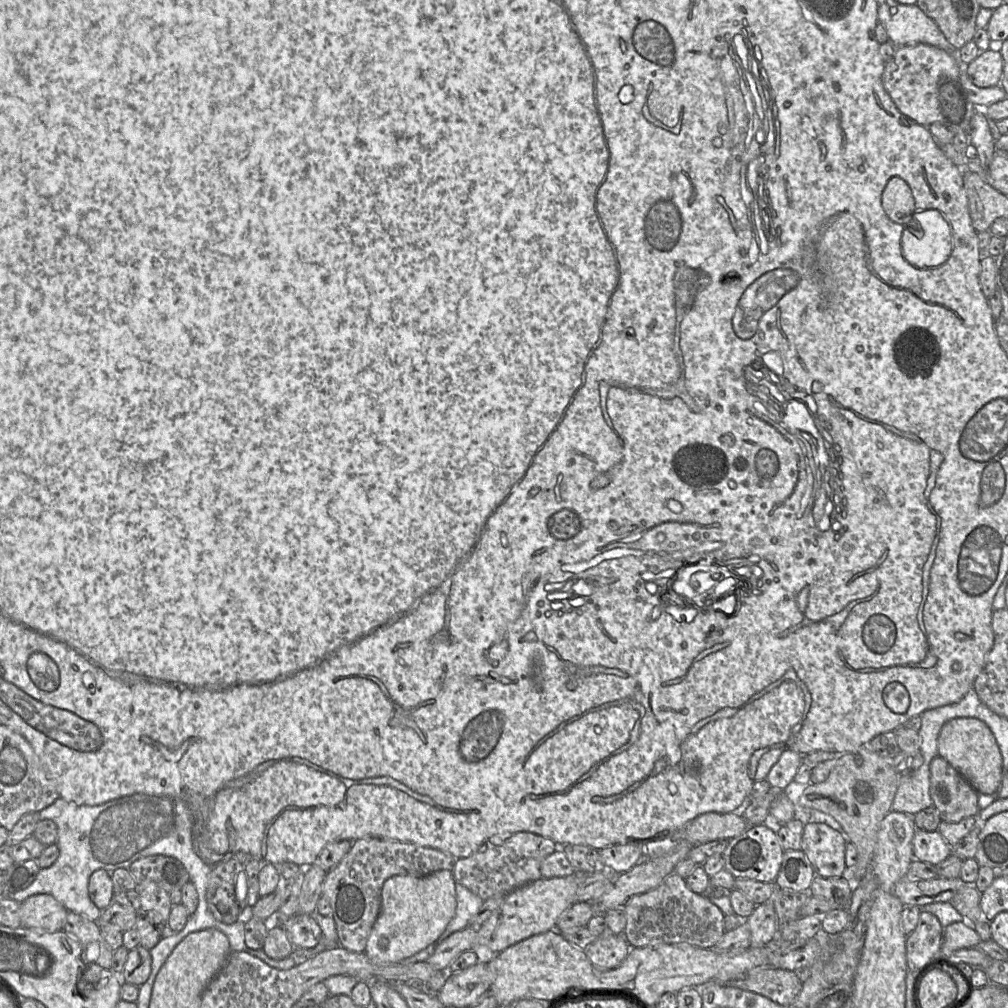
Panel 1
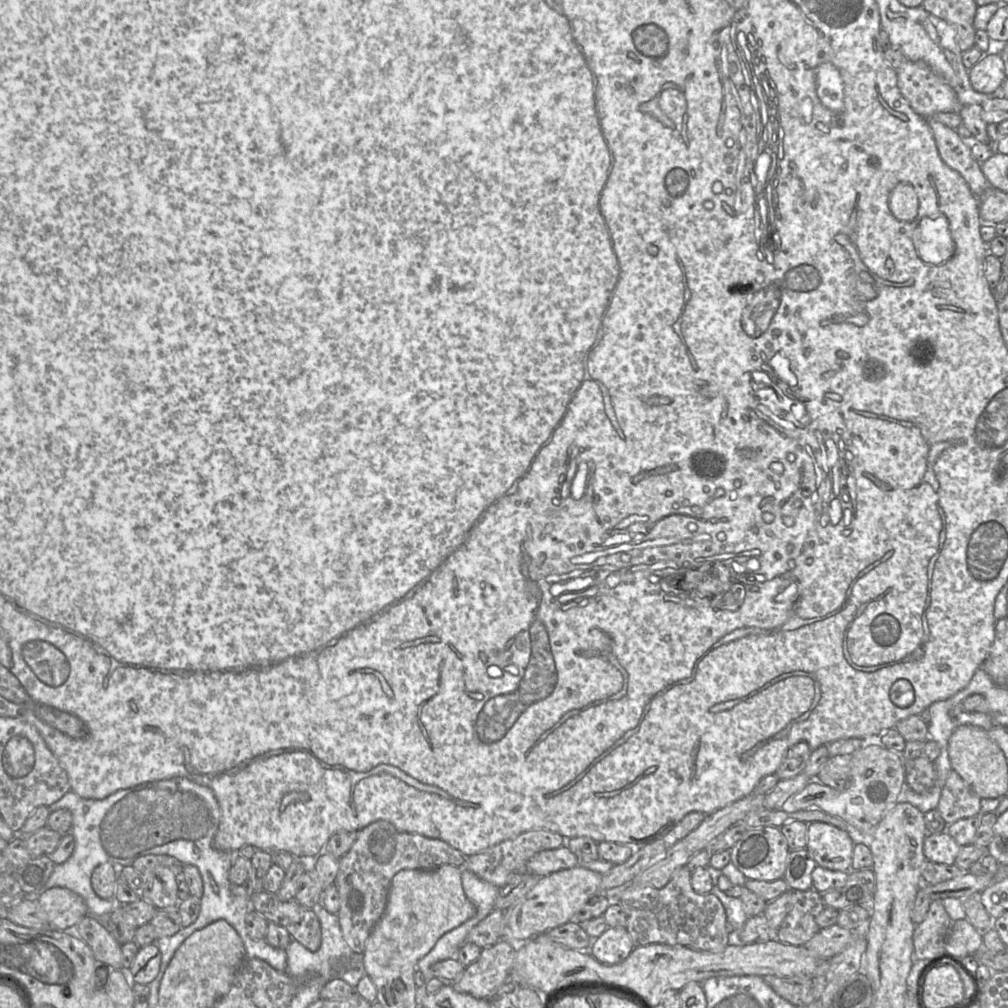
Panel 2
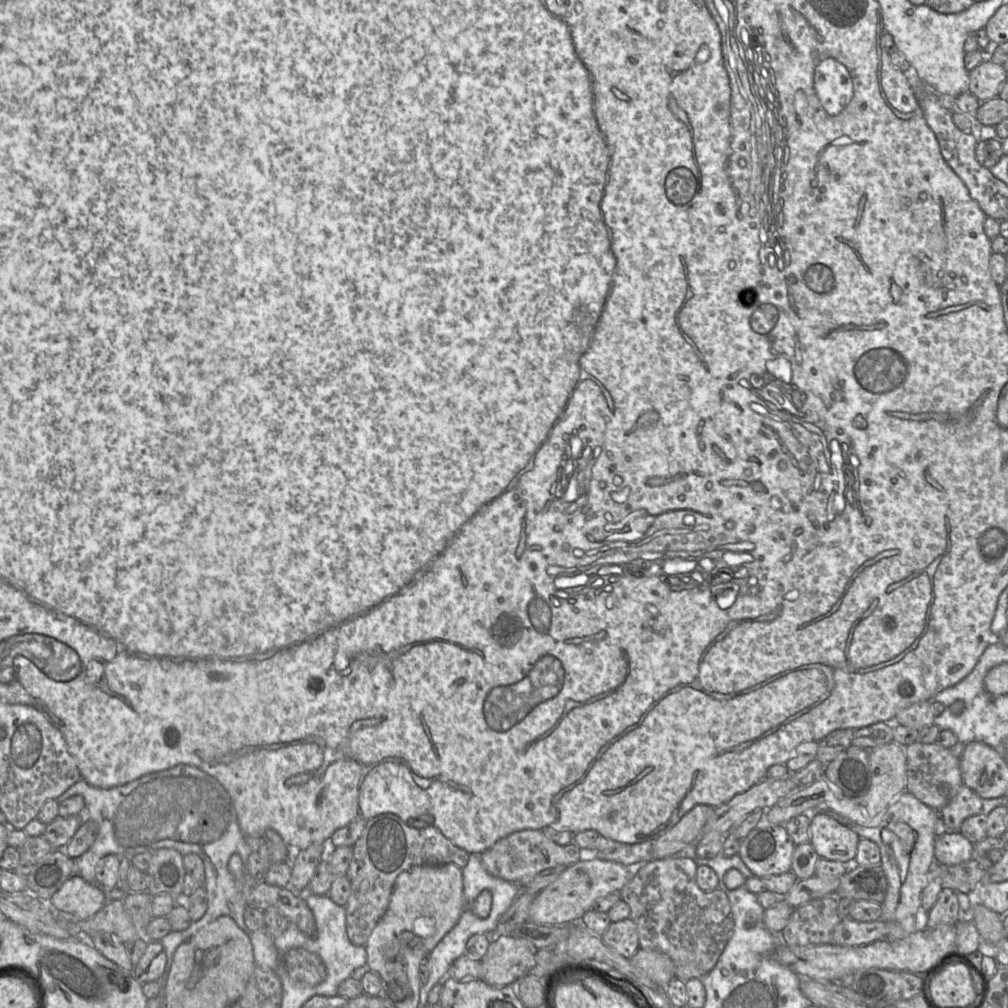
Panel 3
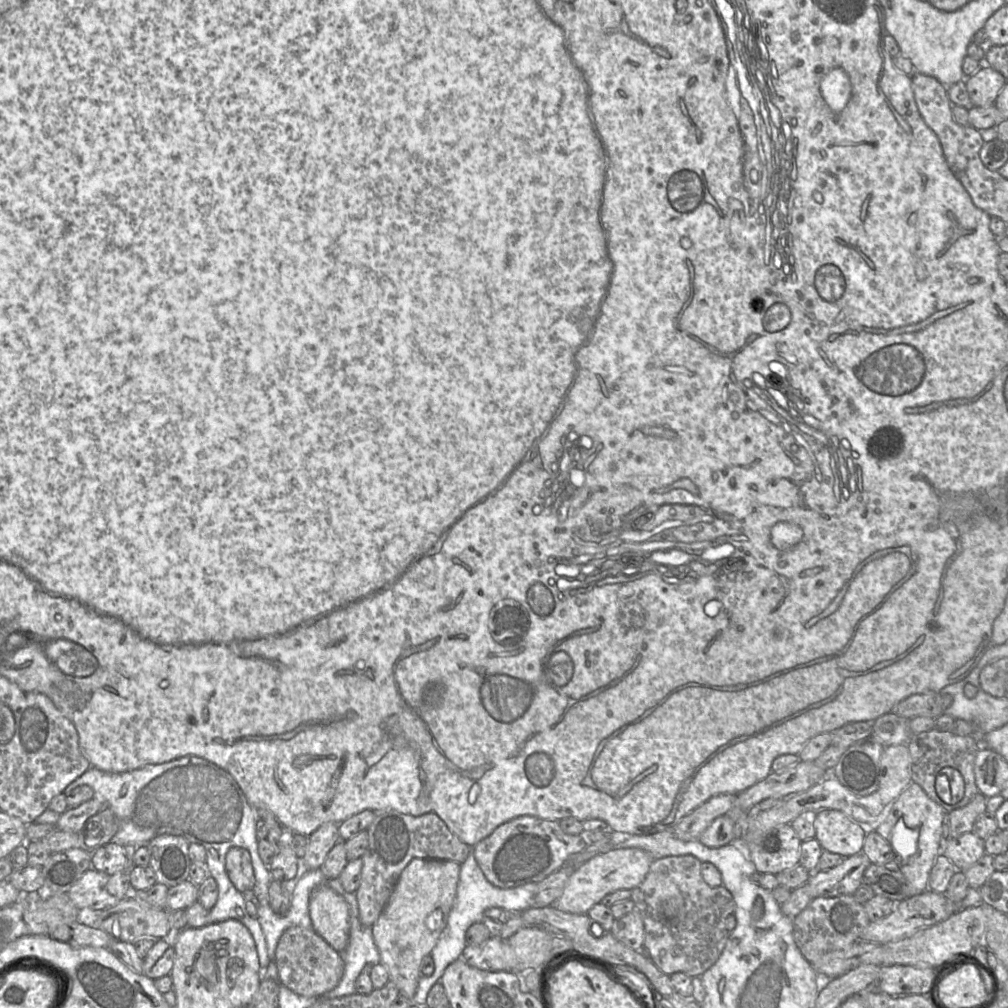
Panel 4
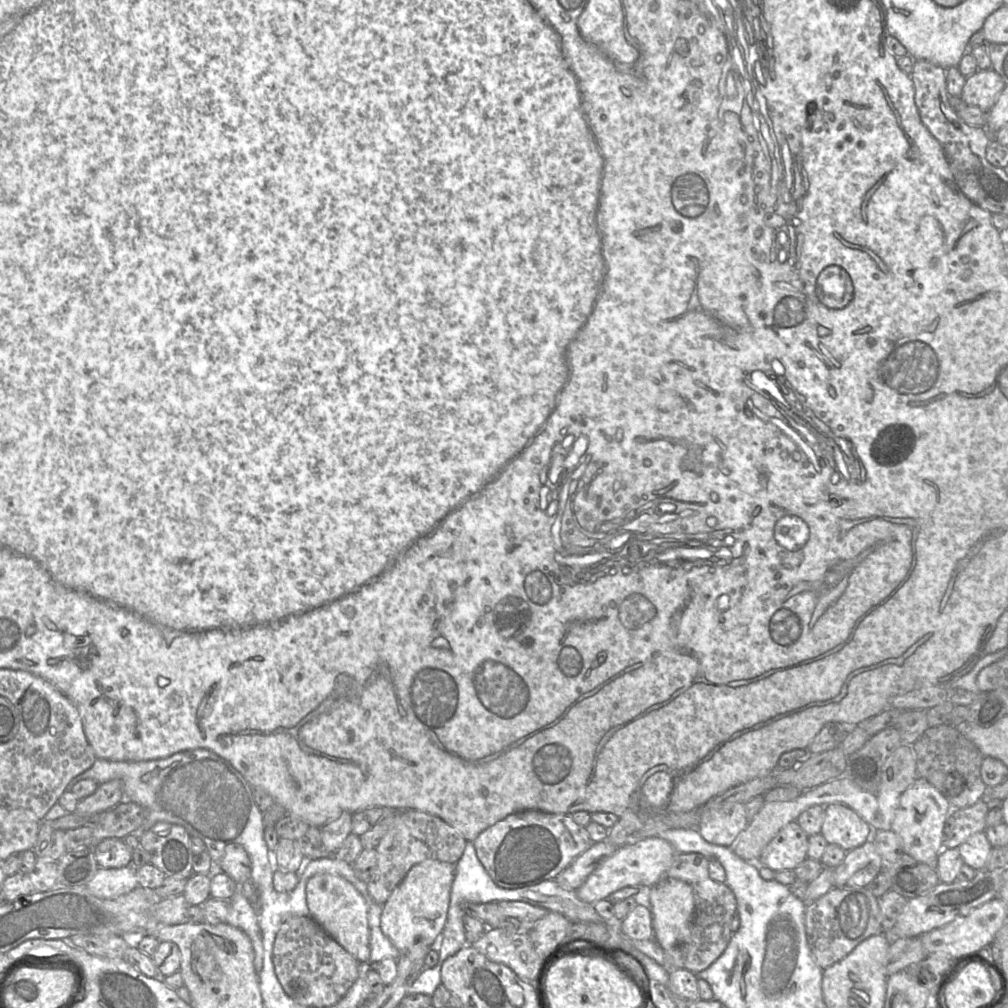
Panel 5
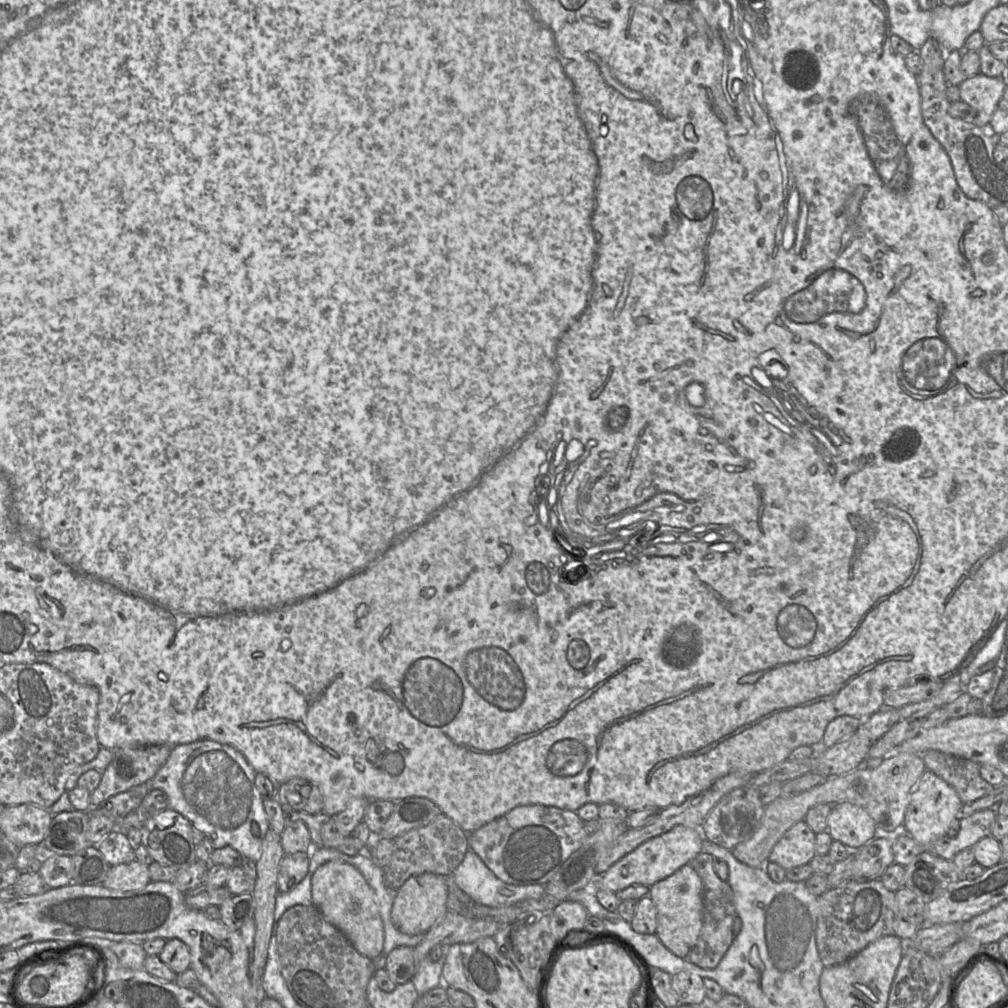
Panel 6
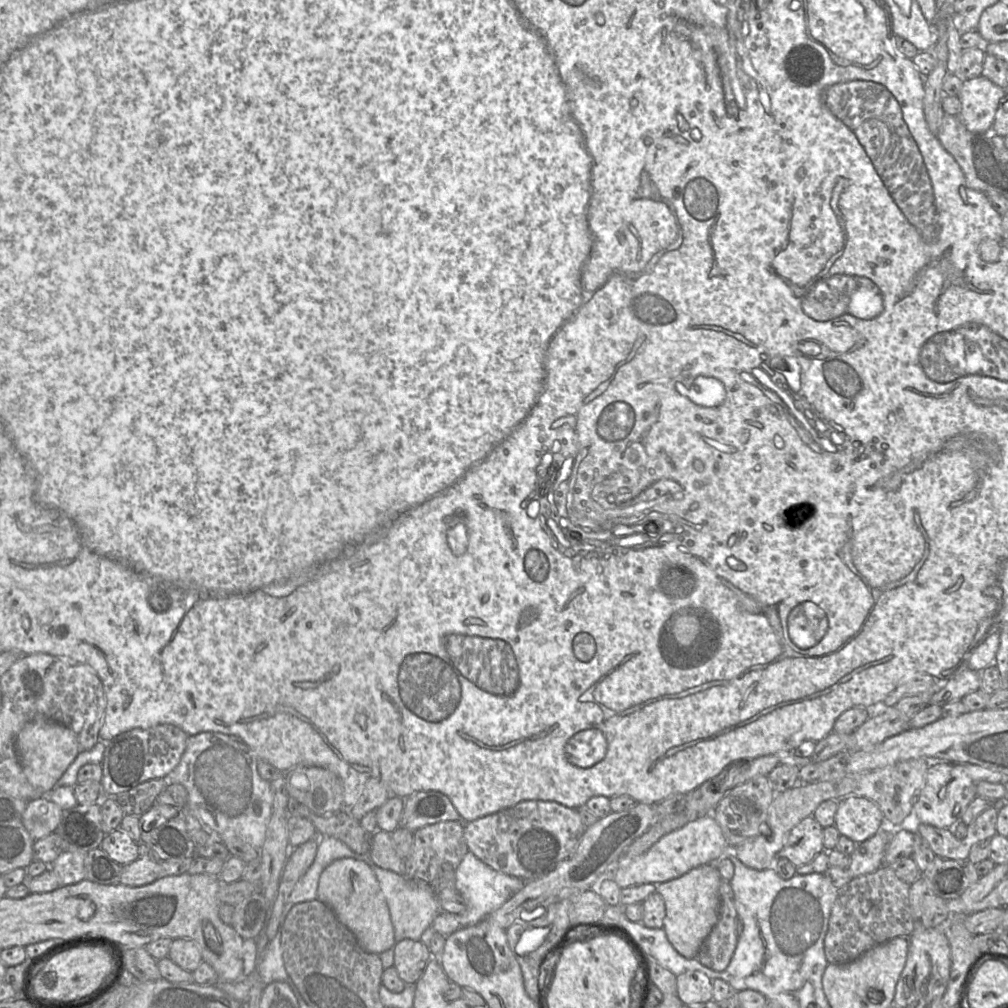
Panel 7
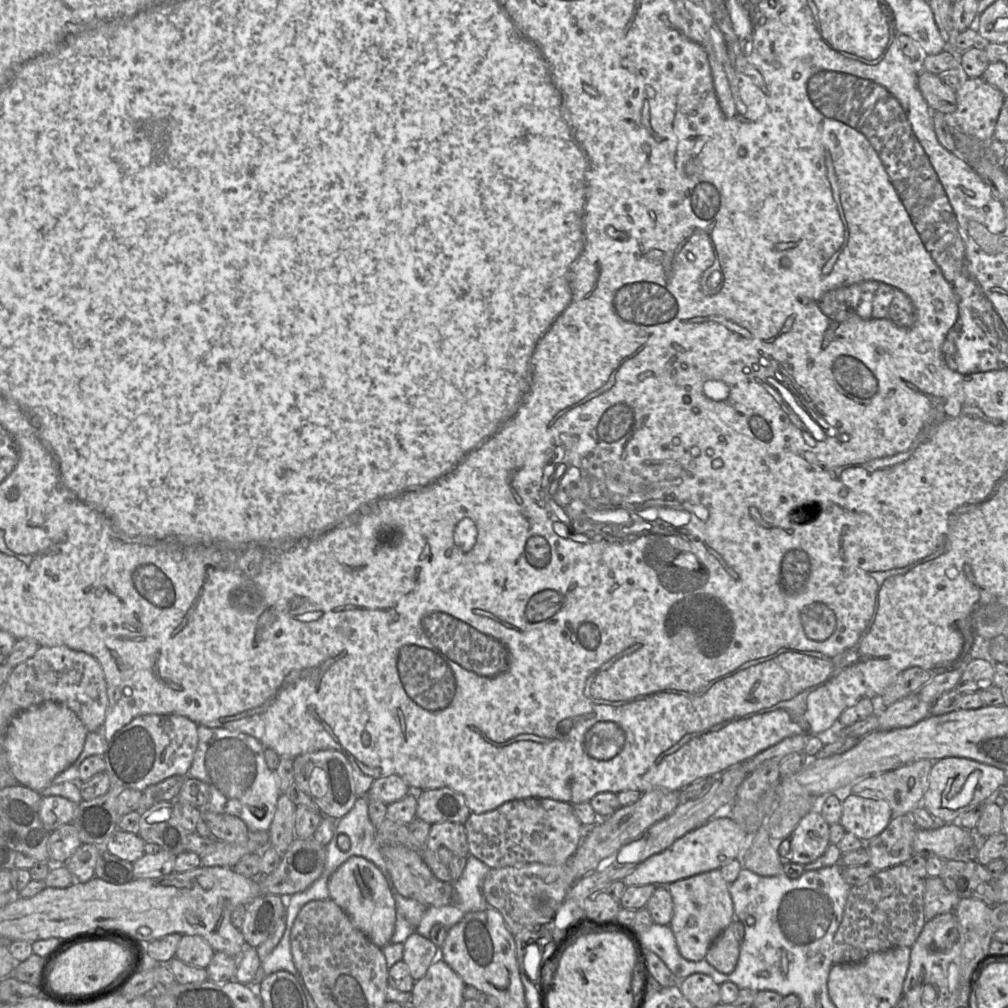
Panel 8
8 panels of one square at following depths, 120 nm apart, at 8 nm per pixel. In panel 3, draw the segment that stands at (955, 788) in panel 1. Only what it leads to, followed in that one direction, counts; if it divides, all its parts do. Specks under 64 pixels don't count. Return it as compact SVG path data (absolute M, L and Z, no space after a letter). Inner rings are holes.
M963 784L955 798L939 812L947 833L960 832L963 821L982 813L982 798Z

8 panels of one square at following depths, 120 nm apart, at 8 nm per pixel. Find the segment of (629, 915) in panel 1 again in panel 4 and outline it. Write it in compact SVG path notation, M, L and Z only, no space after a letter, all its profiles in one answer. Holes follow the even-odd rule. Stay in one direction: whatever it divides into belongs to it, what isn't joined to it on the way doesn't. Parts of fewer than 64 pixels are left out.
M693 855L655 859L642 883L630 890L630 899L644 923L643 950L669 976L682 972L691 978L700 977L716 963L730 935L726 919L735 913L734 897L723 885L709 886L702 877L701 865ZM671 897L682 897L684 906L680 915L667 918L663 914L663 903Z

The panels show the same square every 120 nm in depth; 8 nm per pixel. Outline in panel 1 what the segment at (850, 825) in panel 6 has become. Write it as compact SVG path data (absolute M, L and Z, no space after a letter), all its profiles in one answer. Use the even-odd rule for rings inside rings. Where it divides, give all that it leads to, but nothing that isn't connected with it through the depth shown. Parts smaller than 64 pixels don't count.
M827 824L804 825L801 850L810 861L815 875L824 878L847 875L846 844L846 836Z

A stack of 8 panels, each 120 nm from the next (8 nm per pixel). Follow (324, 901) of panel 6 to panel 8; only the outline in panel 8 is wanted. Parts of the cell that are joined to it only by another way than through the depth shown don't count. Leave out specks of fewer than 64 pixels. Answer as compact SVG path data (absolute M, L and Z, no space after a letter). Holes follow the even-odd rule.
M361 856L350 857L330 876L328 890L329 899L347 914L354 927L375 946L383 948L390 943L396 922L394 890L374 863Z

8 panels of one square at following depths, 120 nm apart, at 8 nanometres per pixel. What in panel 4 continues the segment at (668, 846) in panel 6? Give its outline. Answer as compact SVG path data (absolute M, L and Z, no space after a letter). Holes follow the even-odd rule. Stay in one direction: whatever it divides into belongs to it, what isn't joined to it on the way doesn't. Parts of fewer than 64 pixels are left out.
M616 847L597 855L572 872L561 896L551 906L564 912L587 914L606 895L620 889L633 889L642 883L653 860L648 852L635 847Z

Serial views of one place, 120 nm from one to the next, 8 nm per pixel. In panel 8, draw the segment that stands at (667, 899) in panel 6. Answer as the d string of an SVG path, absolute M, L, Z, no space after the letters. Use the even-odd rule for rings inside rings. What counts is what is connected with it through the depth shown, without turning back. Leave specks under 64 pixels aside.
M715 869L712 871L696 874L693 876L690 876L688 878L680 879L675 882L672 882L670 884L654 884L654 885L667 885L669 892L672 896L673 900L673 914L672 919L670 921L669 926L671 927L674 936L676 938L677 946L679 949L680 954L687 960L690 961L701 961L705 959L706 954L710 948L710 946L713 944L713 942L718 938L718 936L723 932L723 930L734 920L735 918L735 911L734 911L734 905L732 902L732 897L730 895L729 886L725 879L722 877L721 872L719 869Z

